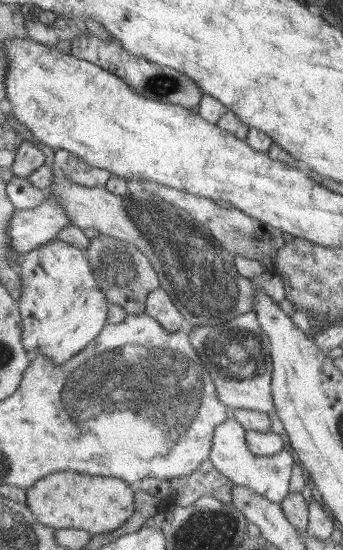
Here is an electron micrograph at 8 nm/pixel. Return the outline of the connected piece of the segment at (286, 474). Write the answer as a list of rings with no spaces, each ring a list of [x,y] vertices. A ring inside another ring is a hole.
[[[233,412],[228,414],[224,423],[216,426],[212,442],[214,444],[212,444],[208,459],[217,472],[228,480],[232,480],[234,484],[247,486],[268,500],[282,504],[290,493],[290,476],[292,476],[292,468],[294,468],[294,458],[290,452],[283,450],[265,457],[252,454],[246,444],[246,430],[236,420]]]

